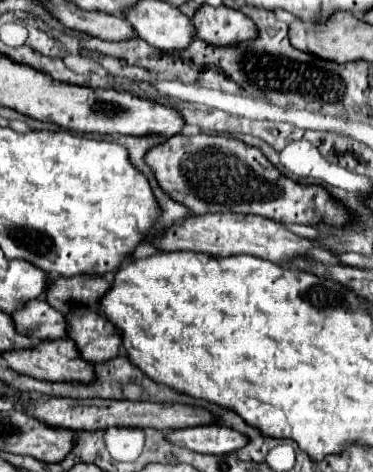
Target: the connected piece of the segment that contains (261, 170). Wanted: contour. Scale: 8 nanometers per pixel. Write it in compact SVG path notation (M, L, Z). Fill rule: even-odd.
M177 134L151 148L145 162L155 170L159 186L173 200L185 204L199 216L209 212L241 212L257 214L281 224L307 226L317 224L317 220L329 220L329 224L345 224L345 220L353 220L351 212L323 186L303 186L283 176L259 148L251 148L235 138L215 134Z

